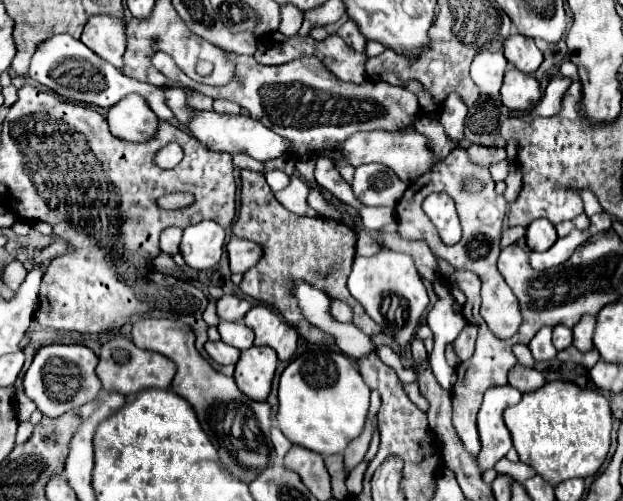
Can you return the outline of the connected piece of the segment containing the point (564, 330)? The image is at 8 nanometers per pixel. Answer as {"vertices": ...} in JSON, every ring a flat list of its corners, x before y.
{"vertices":[[553,327,553,345,557,351,567,349,571,345,571,329,569,327]]}

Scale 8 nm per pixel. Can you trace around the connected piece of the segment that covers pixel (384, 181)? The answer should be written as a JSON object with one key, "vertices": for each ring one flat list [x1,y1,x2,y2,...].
{"vertices":[[367,163,355,169,353,191,365,205,389,205,393,207,405,193,407,185,381,163]]}

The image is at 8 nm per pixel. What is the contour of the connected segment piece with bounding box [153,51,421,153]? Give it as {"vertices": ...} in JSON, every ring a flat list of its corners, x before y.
{"vertices":[[155,53,153,65,173,83,199,91,203,95,209,95,213,99,229,99,239,103,243,109,249,111,249,115,257,121,261,121,265,127,269,127,275,133,281,133,281,137,289,139,293,145,297,145,297,151,307,149,321,149,325,143,335,145,345,139,349,139,357,131,399,131,419,117,421,107,417,103,417,95,409,93,405,87,397,87,385,81,363,81,363,83,345,83,337,81,329,69,321,69,321,63,317,57,301,57,297,61,279,65,279,67,265,67,259,63,253,63,253,57,245,55,233,55,225,53,227,61,235,65,233,81,229,81,223,87,209,87,203,83,191,81,169,57,167,53]]}

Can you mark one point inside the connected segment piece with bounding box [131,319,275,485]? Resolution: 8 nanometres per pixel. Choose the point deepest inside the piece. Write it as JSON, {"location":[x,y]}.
{"location":[217,401]}

